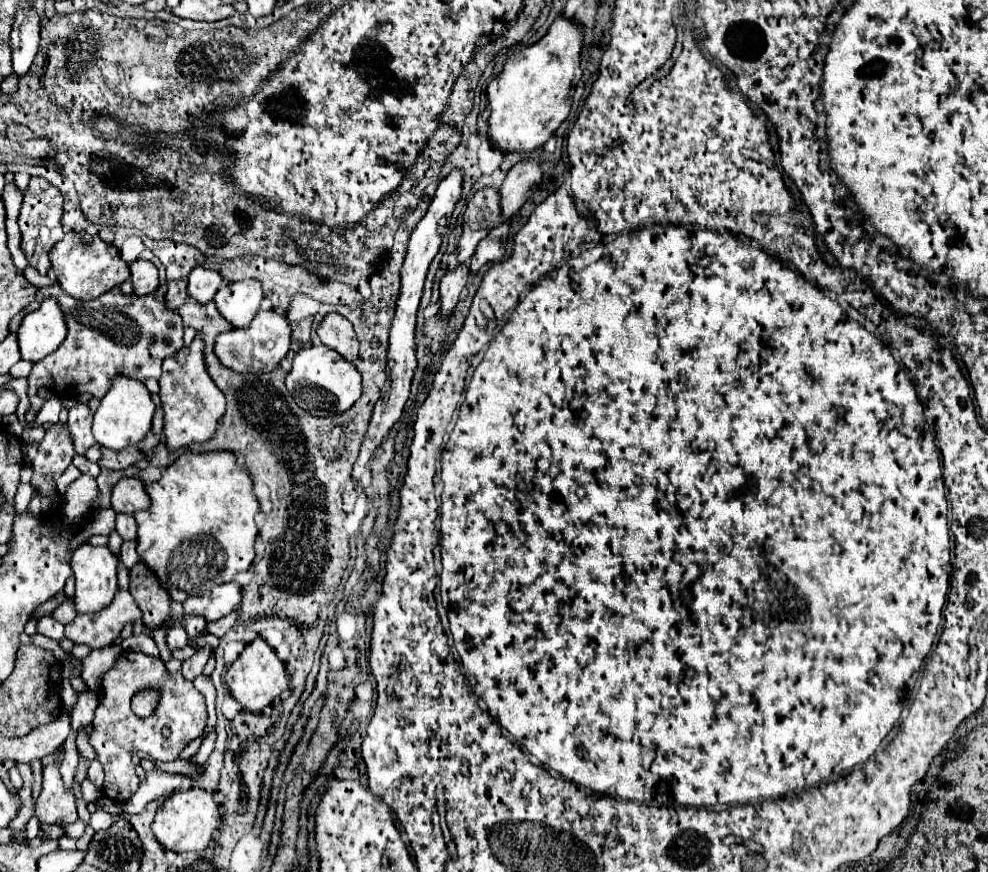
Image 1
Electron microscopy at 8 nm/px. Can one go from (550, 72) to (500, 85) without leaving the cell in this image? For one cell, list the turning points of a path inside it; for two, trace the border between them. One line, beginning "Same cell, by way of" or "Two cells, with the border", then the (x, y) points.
Same cell, by way of (526, 89)

